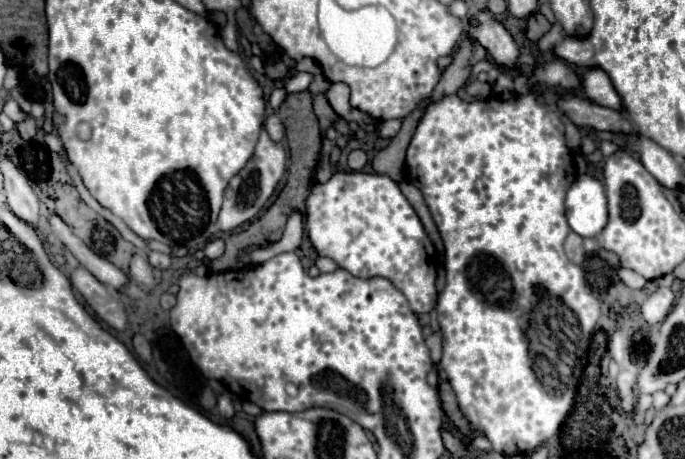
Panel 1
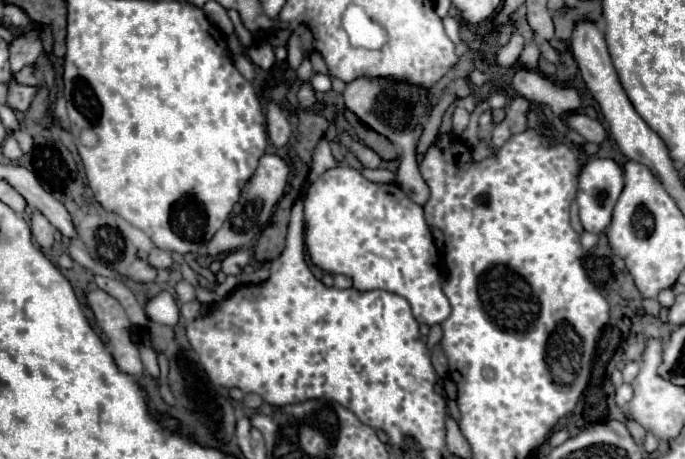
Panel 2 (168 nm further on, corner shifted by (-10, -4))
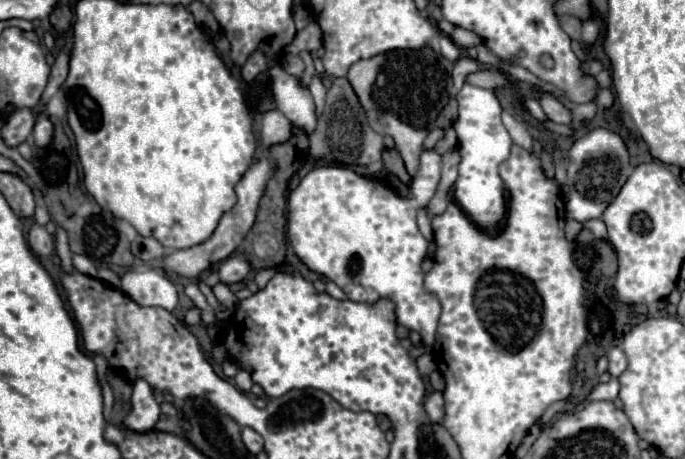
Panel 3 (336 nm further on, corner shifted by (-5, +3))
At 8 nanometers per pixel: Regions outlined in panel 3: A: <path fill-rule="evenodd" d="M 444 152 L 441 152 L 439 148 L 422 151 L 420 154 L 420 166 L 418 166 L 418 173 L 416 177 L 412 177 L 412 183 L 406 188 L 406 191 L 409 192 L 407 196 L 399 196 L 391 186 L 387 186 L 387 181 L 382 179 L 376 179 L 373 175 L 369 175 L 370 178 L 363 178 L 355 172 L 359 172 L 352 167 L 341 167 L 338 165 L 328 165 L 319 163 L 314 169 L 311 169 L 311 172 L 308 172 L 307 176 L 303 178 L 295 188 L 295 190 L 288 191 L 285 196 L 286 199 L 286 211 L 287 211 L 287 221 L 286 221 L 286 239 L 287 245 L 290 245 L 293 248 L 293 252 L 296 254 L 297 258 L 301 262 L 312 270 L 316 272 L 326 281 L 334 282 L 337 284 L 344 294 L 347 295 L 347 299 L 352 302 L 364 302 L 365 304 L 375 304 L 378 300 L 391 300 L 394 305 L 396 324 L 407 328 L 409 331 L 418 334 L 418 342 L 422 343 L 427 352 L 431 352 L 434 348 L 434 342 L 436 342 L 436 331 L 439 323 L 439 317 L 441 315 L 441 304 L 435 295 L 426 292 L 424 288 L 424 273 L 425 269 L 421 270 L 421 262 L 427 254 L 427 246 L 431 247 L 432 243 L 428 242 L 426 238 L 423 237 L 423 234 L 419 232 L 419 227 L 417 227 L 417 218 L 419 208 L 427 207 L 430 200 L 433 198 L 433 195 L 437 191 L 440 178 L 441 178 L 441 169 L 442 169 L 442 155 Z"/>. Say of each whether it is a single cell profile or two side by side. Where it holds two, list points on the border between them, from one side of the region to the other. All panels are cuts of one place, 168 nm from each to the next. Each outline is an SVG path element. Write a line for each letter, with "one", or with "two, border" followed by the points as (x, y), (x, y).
A: one

